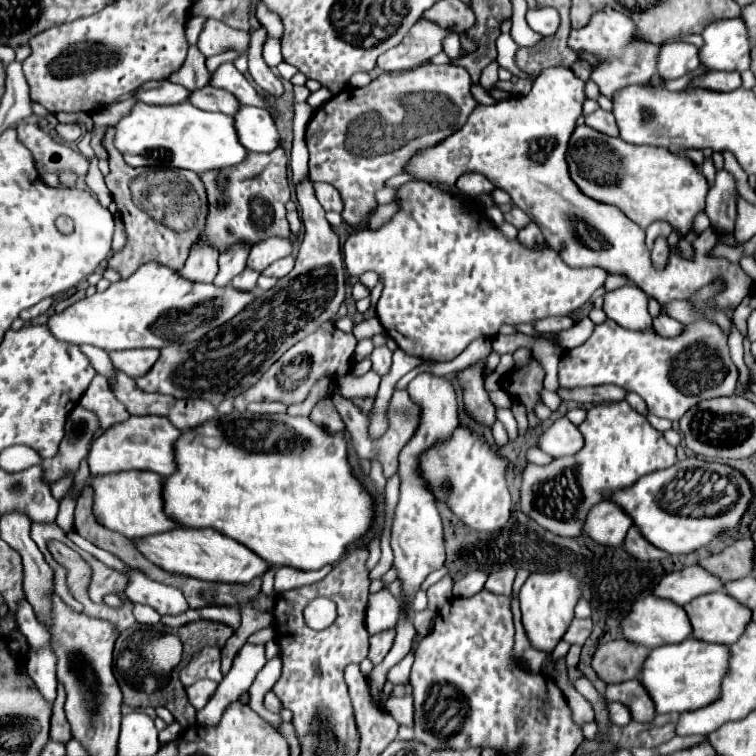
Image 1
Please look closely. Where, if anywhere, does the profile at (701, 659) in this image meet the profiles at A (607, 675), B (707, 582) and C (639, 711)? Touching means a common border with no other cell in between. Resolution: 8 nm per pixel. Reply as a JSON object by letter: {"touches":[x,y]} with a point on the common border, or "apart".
{"A":{"touches":[641,663]},"B":"apart","C":{"touches":[648,696]}}

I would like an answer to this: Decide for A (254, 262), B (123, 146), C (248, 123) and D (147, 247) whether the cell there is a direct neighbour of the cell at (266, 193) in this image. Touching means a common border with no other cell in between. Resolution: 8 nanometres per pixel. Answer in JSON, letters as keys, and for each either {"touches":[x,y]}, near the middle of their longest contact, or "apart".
{"A":{"touches":[271,237]},"B":{"touches":[226,167]},"C":{"touches":[264,152]},"D":{"touches":[206,214]}}

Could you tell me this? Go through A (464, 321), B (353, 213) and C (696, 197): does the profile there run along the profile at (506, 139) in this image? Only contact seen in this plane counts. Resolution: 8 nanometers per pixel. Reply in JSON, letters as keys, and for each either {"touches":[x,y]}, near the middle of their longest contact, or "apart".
{"A":{"touches":[592,266]},"B":{"touches":[442,140]},"C":{"touches":[592,197]}}

